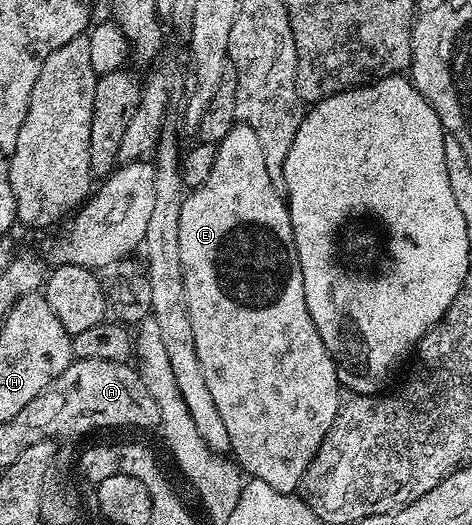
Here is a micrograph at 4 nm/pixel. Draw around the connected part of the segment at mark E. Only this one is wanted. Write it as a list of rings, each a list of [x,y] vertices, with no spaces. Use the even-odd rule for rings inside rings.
[[[240,124],[233,126],[223,140],[216,143],[215,164],[211,168],[211,176],[203,180],[201,186],[192,187],[185,195],[185,202],[179,212],[179,260],[183,264],[183,288],[187,300],[187,312],[191,316],[191,332],[195,335],[195,356],[199,356],[199,365],[203,367],[203,376],[207,380],[207,388],[215,400],[215,408],[219,408],[219,416],[227,428],[229,448],[236,465],[250,479],[258,478],[271,484],[275,492],[293,494],[300,487],[303,476],[315,456],[315,452],[323,444],[327,432],[341,406],[343,387],[337,379],[337,366],[333,357],[327,352],[319,332],[315,328],[315,320],[311,320],[311,312],[307,312],[307,296],[303,296],[303,268],[299,268],[299,256],[295,248],[295,236],[291,232],[291,216],[286,195],[271,184],[271,176],[267,176],[267,163],[263,160],[263,147],[259,145],[259,136],[251,132],[251,128]]]

